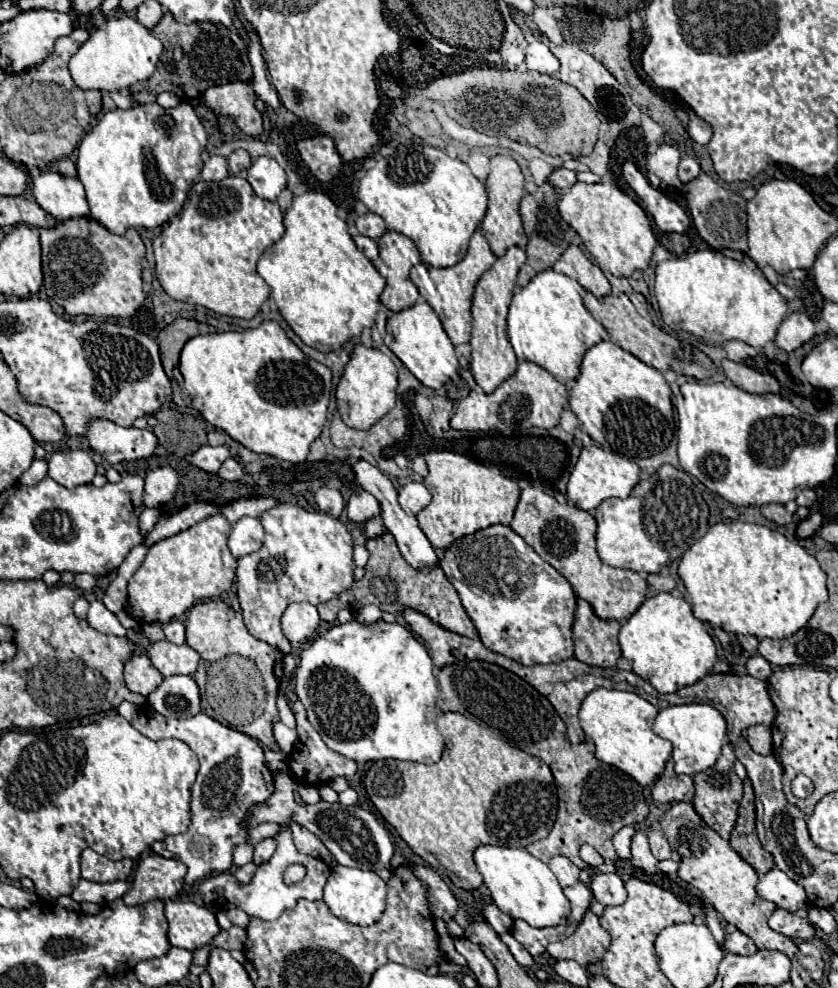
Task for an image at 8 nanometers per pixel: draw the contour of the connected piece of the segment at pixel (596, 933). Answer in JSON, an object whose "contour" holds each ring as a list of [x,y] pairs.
{"contour":[[[588,911],[578,929],[570,937],[548,945],[548,953],[554,959],[574,959],[582,967],[588,967],[600,963],[608,947],[610,947],[608,931],[602,929],[598,917],[592,911]]]}

